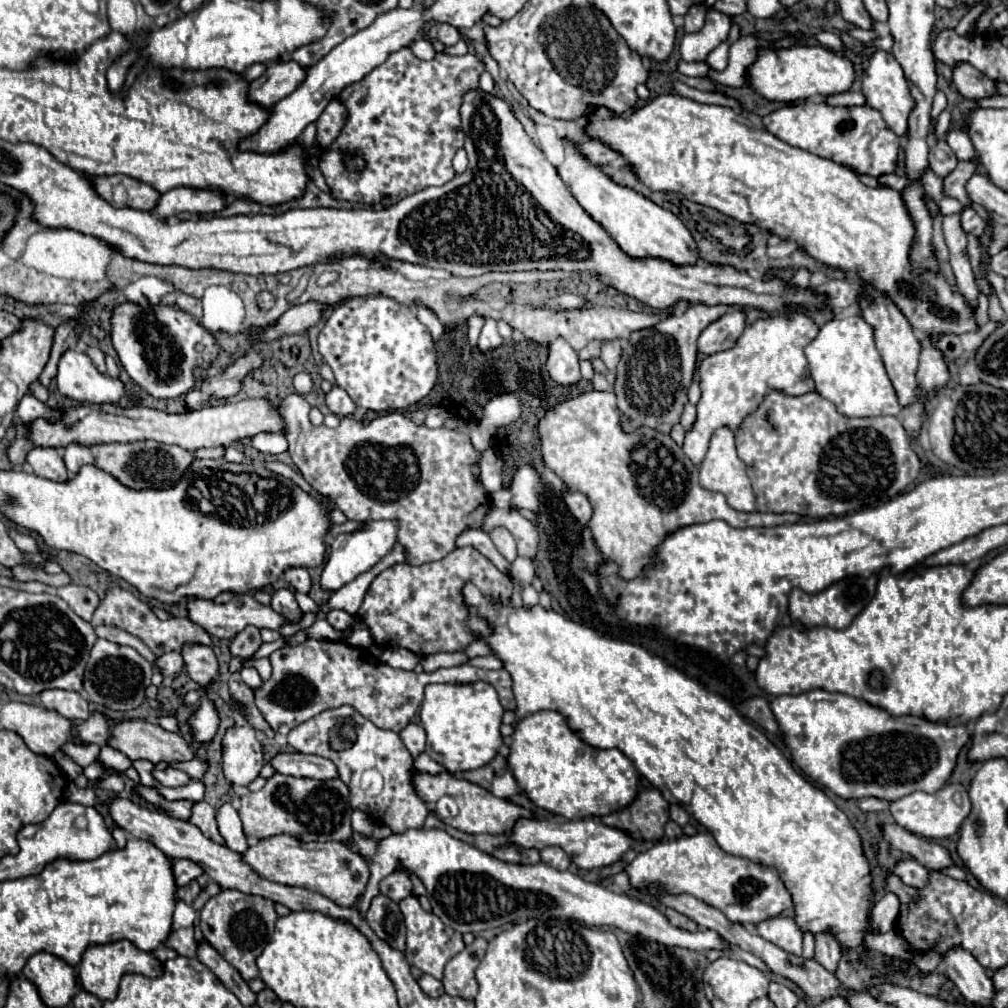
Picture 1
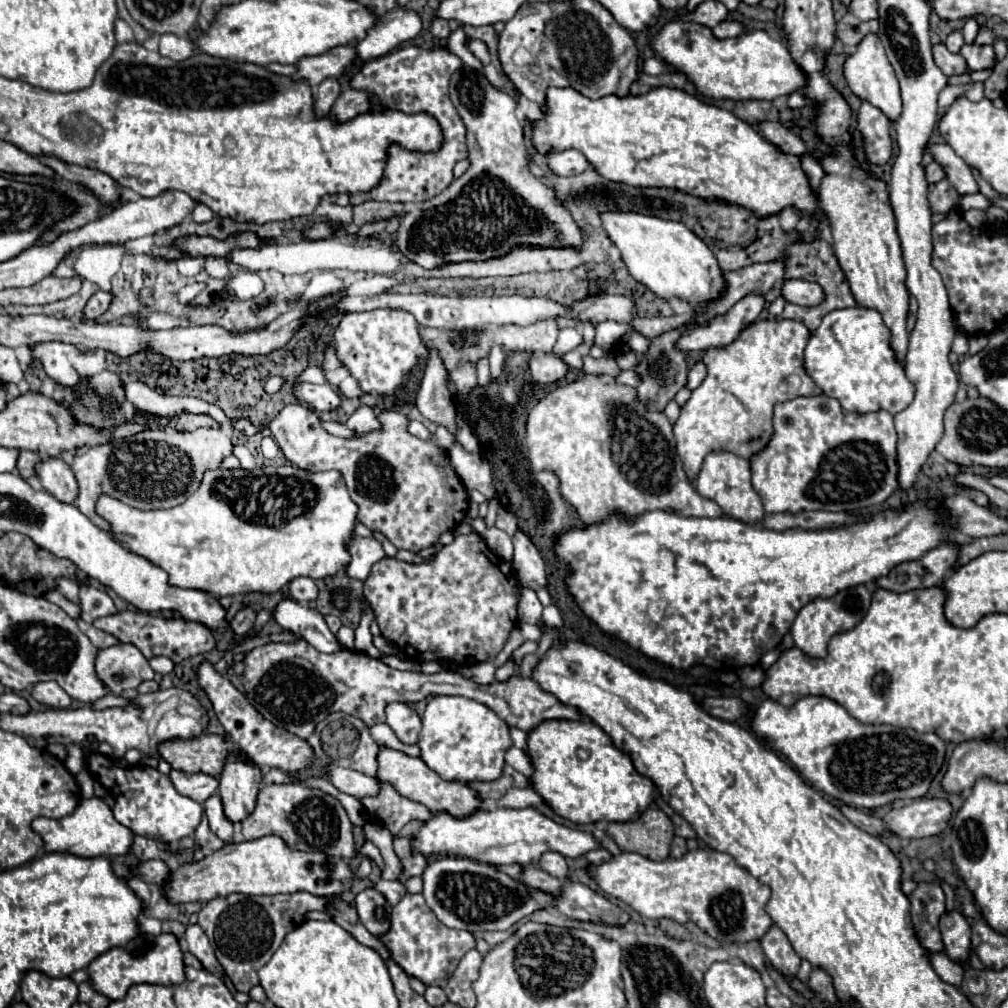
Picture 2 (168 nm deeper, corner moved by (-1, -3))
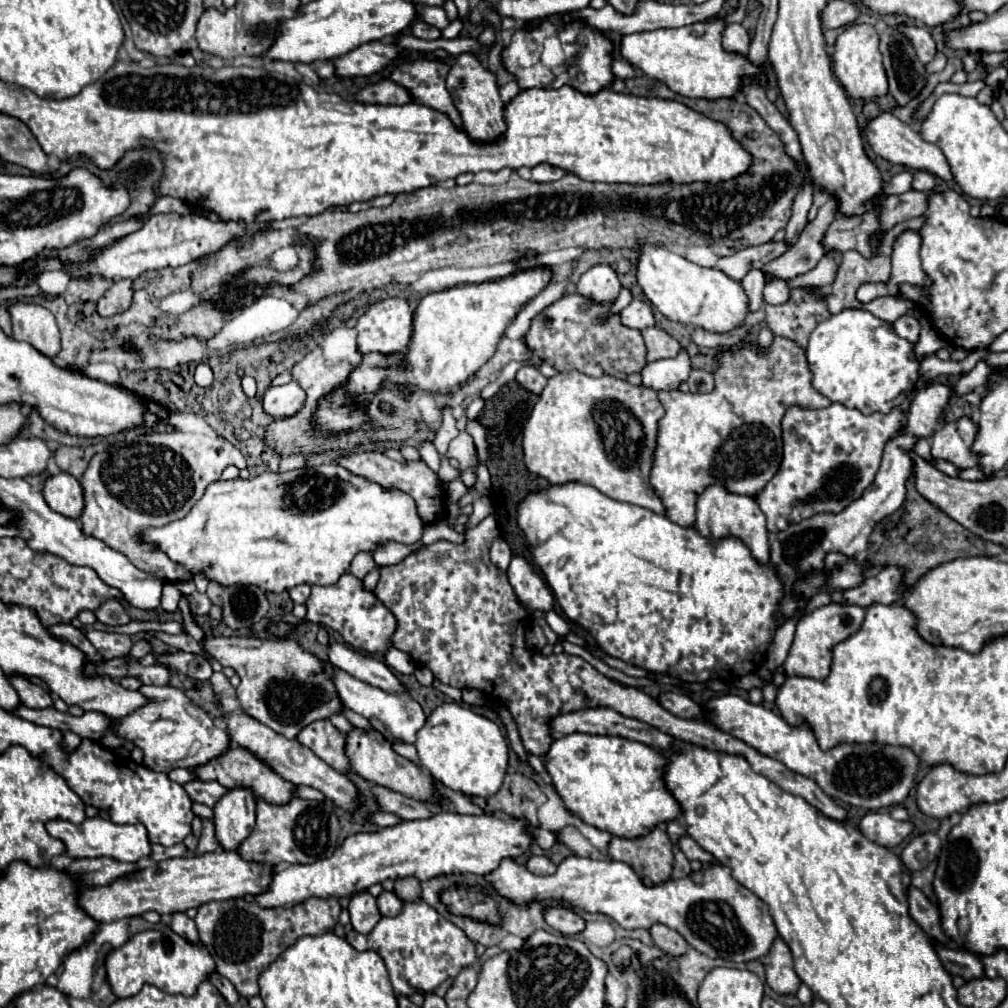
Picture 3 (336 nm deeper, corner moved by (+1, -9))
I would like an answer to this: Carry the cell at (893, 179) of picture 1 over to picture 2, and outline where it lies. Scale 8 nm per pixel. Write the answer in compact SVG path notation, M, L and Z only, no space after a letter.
M802 154L802 156L800 156L800 164L802 164L804 174L808 176L808 182L810 182L812 192L816 194L816 188L818 188L818 184L820 184L820 180L822 180L822 176L824 176L824 170L820 168L818 160L816 160L812 154Z

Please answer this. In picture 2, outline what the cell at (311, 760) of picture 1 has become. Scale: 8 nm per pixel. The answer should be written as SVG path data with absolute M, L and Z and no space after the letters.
M328 766L328 778L330 782L356 798L366 798L366 796L378 796L378 782L372 776L366 776L362 772L354 772L354 770L346 770L346 768L336 768L336 766Z

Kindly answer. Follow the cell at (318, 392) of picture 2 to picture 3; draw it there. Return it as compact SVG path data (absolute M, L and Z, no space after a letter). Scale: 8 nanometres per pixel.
M284 384L284 386L272 386L264 394L264 410L276 418L294 416L304 406L304 390L296 384Z

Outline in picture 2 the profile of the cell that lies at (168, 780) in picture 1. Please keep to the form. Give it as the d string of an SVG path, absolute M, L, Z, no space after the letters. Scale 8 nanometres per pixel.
M172 770L170 778L174 782L174 788L180 794L184 794L196 802L208 800L218 788L218 780L208 774L188 774L188 772L180 772L180 770Z

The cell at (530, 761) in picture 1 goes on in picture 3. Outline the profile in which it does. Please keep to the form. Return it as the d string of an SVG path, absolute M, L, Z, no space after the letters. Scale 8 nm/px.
M580 732L552 740L544 756L552 786L566 808L582 822L622 838L644 836L658 822L674 820L680 814L676 798L666 790L662 780L666 762L664 754L642 742Z

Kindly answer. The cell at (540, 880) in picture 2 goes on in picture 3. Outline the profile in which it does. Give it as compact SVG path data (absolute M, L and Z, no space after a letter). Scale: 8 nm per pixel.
M548 906L544 908L544 920L560 934L572 936L584 928L584 920L570 908L564 906Z

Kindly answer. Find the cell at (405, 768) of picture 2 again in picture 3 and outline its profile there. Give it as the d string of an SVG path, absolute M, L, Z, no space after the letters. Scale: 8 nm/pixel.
M354 728L352 732L348 732L346 734L346 754L348 754L350 762L352 762L354 772L358 772L368 782L374 782L374 784L384 786L384 788L394 790L394 792L400 792L404 796L412 796L414 800L420 800L424 804L438 806L438 804L444 802L444 796L438 792L434 778L420 764L398 756L390 748L390 742L376 730L366 732L366 730Z

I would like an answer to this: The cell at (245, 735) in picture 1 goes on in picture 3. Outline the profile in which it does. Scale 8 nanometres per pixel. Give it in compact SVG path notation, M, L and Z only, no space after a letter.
M230 788L214 804L216 838L224 850L236 850L256 822L256 796L250 788Z

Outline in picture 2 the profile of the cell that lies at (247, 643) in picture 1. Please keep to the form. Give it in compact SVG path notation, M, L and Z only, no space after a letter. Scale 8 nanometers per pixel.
M244 604L238 612L236 612L236 616L234 616L234 620L230 622L230 628L236 632L236 634L246 634L252 626L254 626L254 620L256 620L256 612L254 612L254 608L250 606L250 604Z

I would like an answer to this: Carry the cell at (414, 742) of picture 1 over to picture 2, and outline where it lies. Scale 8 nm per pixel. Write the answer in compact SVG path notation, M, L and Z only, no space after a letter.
M390 702L386 704L386 724L394 730L394 734L404 744L416 744L418 732L422 728L422 720L410 704Z

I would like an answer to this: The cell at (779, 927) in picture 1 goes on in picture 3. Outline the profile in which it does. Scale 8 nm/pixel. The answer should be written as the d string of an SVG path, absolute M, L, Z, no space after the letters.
M776 936L770 952L762 958L762 962L766 968L766 982L776 994L796 994L800 978L794 972L792 952L780 936Z

